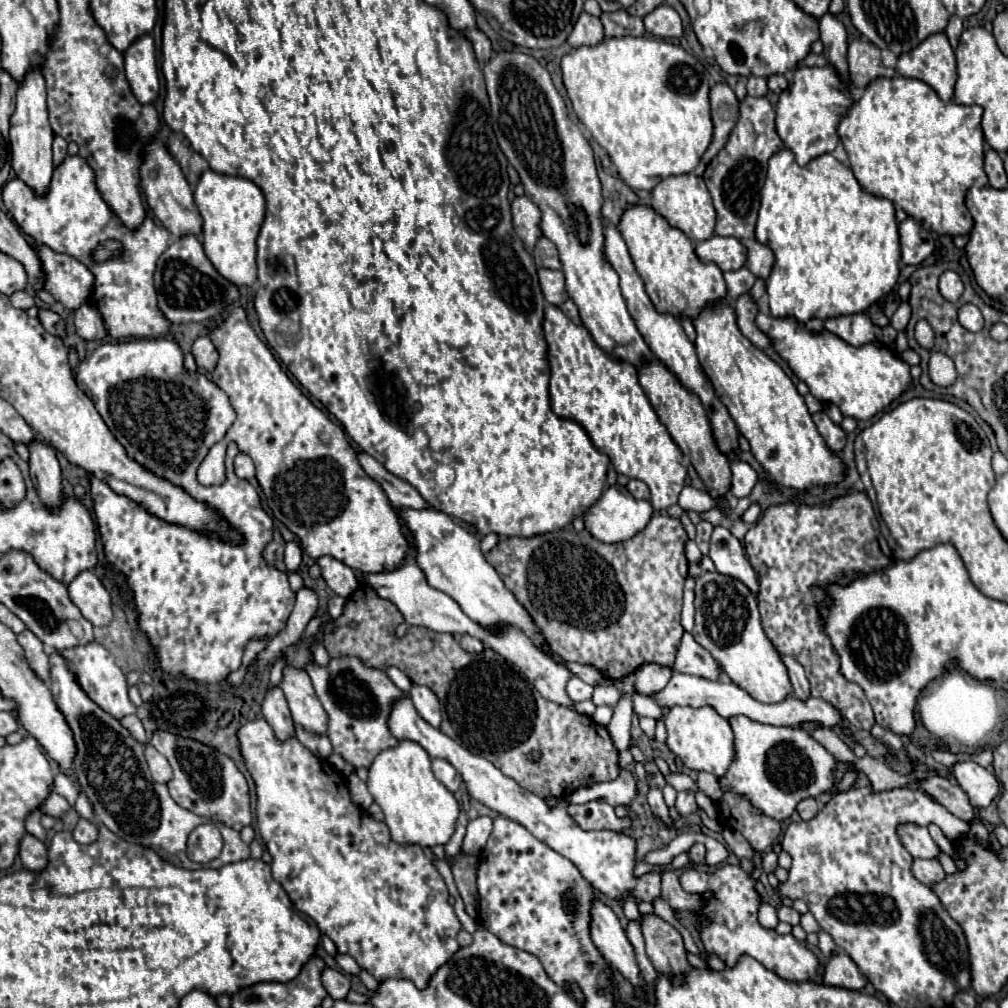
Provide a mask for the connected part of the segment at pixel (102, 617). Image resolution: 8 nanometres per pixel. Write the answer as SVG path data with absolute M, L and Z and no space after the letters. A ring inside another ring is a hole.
M90 570L80 572L68 584L70 600L80 608L82 616L90 620L94 626L106 626L112 620L112 604L110 594L98 580L98 576Z

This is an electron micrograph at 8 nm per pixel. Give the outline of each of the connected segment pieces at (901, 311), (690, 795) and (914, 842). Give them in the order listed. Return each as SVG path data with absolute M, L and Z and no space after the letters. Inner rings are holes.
M902 302L902 304L898 306L898 310L894 312L894 316L890 318L890 324L900 332L900 330L906 328L908 320L910 320L910 306L908 306L906 302Z
M684 790L684 792L678 792L678 798L676 798L676 810L682 814L682 816L688 816L692 812L696 812L696 800L694 800L694 792L690 790Z
M900 824L898 826L898 836L900 836L900 842L904 844L904 848L914 858L936 858L938 852L940 852L940 848L930 838L926 826Z

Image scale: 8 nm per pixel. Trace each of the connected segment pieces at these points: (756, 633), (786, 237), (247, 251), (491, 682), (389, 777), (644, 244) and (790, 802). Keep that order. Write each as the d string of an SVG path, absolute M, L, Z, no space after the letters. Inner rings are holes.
M704 572L696 578L694 594L696 624L692 628L692 636L712 654L720 670L758 702L776 704L788 698L792 694L788 670L762 630L756 596L748 586L720 572Z
M784 148L768 162L768 176L760 196L756 238L770 246L776 256L772 274L766 280L770 312L774 316L796 316L802 324L810 318L826 320L864 312L882 296L890 294L900 272L900 242L894 204L864 192L848 166L832 154L822 154L806 166L798 166L794 154Z
M206 170L194 190L194 200L204 218L204 252L214 268L234 284L252 286L256 282L256 238L266 214L262 190L252 180Z
M360 586L344 606L344 612L340 618L330 620L324 628L324 646L332 658L342 656L356 656L366 666L386 670L388 666L400 668L414 684L428 686L444 706L442 710L442 726L440 730L450 736L454 742L470 750L472 754L478 754L486 760L490 760L496 768L502 770L504 776L516 780L524 790L534 792L540 798L560 798L570 796L580 786L592 786L600 782L610 782L618 778L618 752L610 740L610 734L604 726L596 726L588 716L578 714L576 710L560 708L558 704L552 704L544 700L536 692L534 700L534 688L532 684L512 666L508 664L500 654L492 650L484 650L482 654L468 654L460 648L460 644L452 638L452 634L440 634L422 626L410 626L408 632L398 638L392 630L402 624L404 618L400 610L390 602L380 598L372 588ZM540 752L540 760L532 760L530 754Z
M398 740L394 748L382 750L368 768L368 790L384 812L392 838L396 842L436 846L446 844L454 832L460 806L432 774L428 752L412 740Z
M628 206L622 212L616 230L622 234L636 272L642 276L646 292L658 312L672 312L674 316L686 314L688 318L696 318L706 304L726 296L722 270L716 264L700 262L690 238L678 228L670 226L666 218L660 216L652 206Z
M746 716L728 718L734 732L734 760L718 780L720 788L748 800L752 808L774 820L786 820L804 798L832 792L836 780L834 756L800 728L770 726Z

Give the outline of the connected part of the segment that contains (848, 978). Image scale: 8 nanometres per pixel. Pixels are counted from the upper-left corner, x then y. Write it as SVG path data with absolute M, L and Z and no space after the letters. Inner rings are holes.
M838 950L828 960L828 966L824 970L824 982L830 986L862 990L866 984L866 978L858 970L858 966L852 962L852 958L846 956L842 950Z

